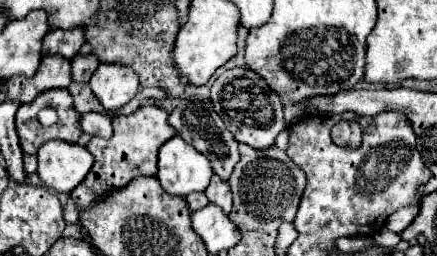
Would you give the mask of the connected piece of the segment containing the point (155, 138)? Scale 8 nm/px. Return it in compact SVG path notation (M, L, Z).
M142 106L128 116L114 116L112 128L112 138L92 138L86 146L94 156L94 166L90 168L88 176L70 192L70 198L80 210L90 208L110 192L128 186L136 176L154 176L158 172L158 148L176 134L176 130L168 124L168 114L158 106Z

